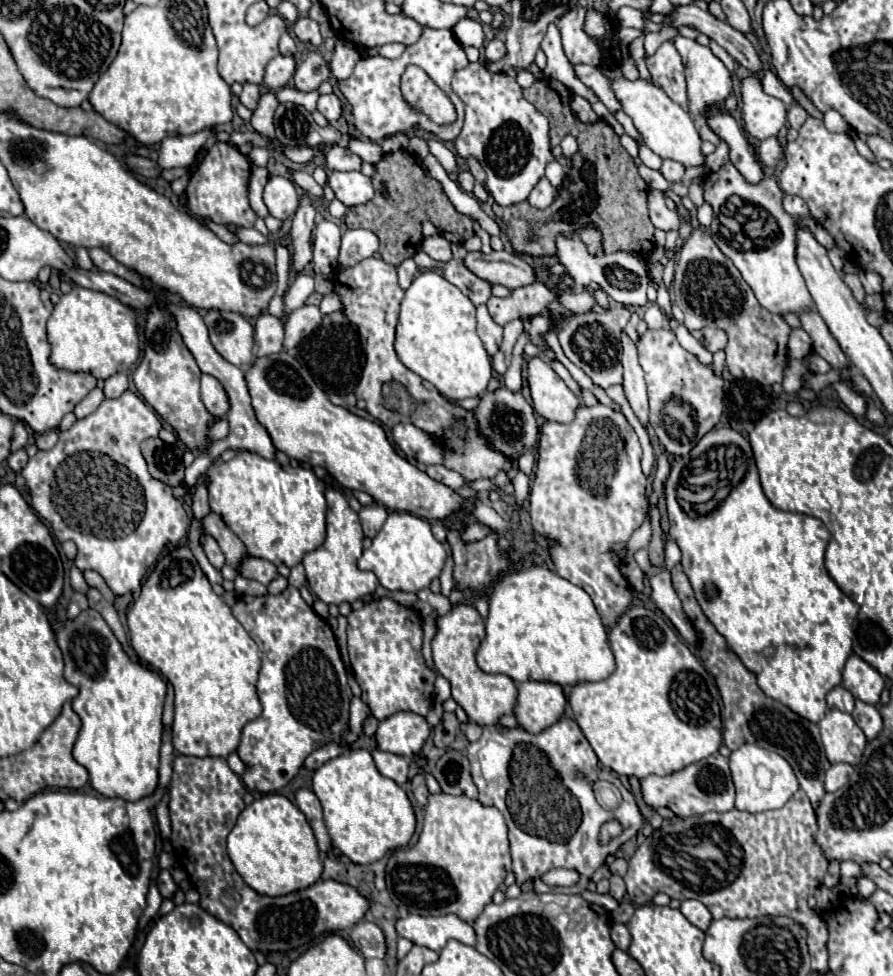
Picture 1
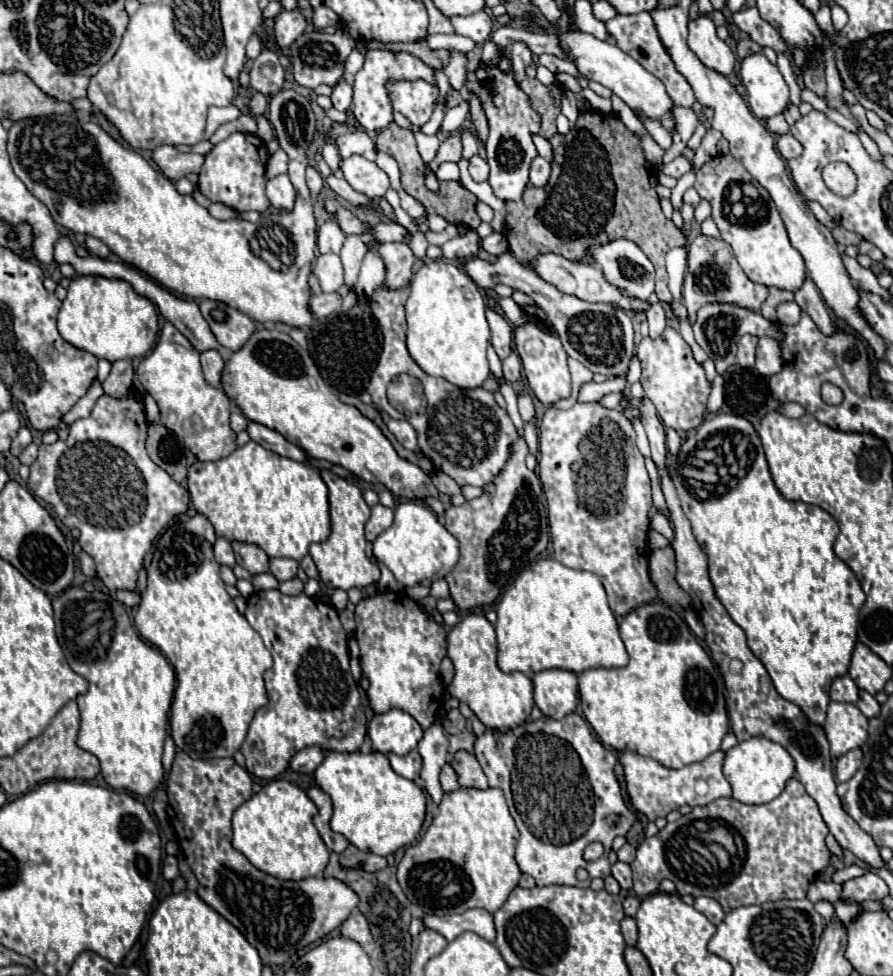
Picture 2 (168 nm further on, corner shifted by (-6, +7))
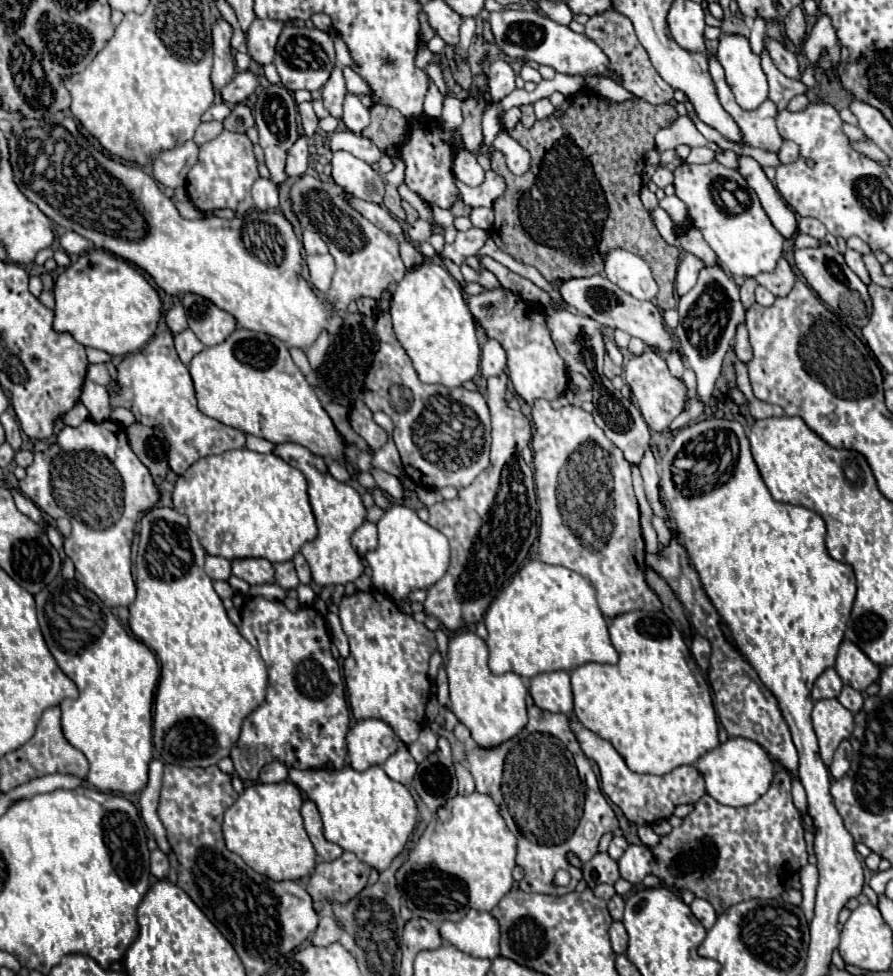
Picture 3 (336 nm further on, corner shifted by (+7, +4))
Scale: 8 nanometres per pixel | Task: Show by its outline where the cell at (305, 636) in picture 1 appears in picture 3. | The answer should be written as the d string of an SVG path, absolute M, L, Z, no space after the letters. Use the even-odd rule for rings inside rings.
M251 598L241 610L241 636L257 646L269 670L269 690L265 702L253 710L241 728L241 736L231 750L235 772L241 780L257 780L261 768L273 760L297 770L317 770L317 766L341 770L347 758L345 736L349 730L349 708L345 702L345 686L341 680L339 662L331 654L331 638L325 628L325 618L315 608L291 612L279 600Z

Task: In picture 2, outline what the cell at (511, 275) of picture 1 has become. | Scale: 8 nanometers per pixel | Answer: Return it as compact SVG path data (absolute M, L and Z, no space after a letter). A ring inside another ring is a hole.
M544 253L544 255L538 255L536 259L532 259L532 263L528 265L534 273L538 273L546 283L554 285L558 291L562 293L568 293L568 295L574 295L578 299L584 299L584 301L600 301L600 303L612 303L616 307L622 307L626 311L646 311L648 305L656 303L656 295L652 295L648 301L638 301L638 299L630 299L630 297L624 297L620 289L616 289L614 285L610 285L602 271L596 267L596 265L588 265L588 263L582 263L582 261L568 261L564 259L562 255L554 255L554 253Z

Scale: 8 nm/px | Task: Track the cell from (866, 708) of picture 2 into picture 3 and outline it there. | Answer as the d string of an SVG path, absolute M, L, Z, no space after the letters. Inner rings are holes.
M843 686L843 690L841 690L841 694L839 694L837 700L839 700L847 710L851 710L853 714L859 712L861 706L863 706L863 696L861 696L857 690L853 690L851 686Z

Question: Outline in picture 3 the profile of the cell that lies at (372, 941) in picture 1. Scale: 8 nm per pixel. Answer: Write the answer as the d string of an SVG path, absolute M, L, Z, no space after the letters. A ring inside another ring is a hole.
M323 914L323 916L319 918L317 930L315 930L313 936L311 936L311 944L313 944L313 946L329 946L329 944L337 942L341 934L343 934L343 928L341 928L341 924L337 922L337 918Z

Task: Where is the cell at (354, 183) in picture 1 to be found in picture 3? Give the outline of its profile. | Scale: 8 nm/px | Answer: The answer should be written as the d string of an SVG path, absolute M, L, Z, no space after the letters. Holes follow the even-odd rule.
M333 152L333 180L351 192L355 198L381 204L385 196L385 186L381 176L363 160L349 152Z

